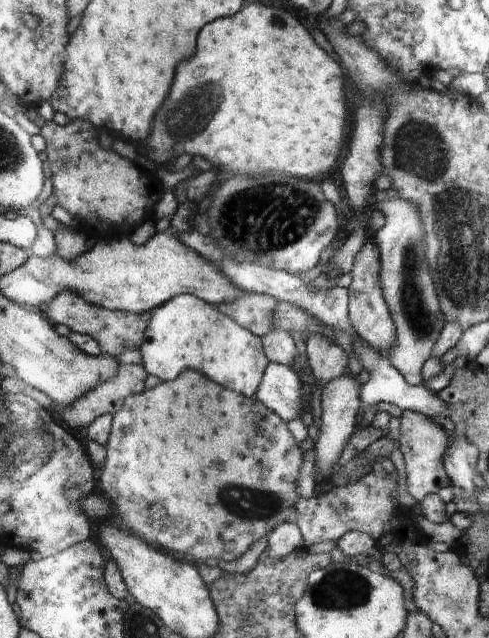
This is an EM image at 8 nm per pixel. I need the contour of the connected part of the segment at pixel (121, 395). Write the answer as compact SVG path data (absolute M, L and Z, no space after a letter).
M120 364L119 367L120 371L117 372L115 380L105 381L99 388L89 392L87 396L81 397L75 404L67 405L67 407L55 407L55 411L59 413L59 417L65 425L73 427L73 429L77 429L77 427L88 428L101 415L115 416L124 408L129 396L145 391L148 371L144 369L143 364Z

